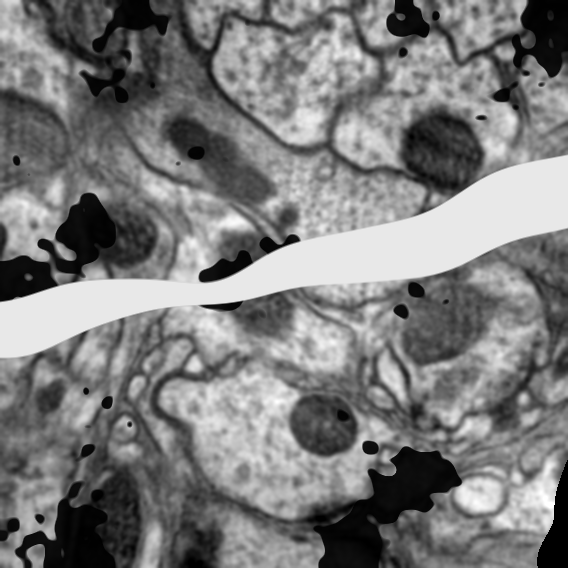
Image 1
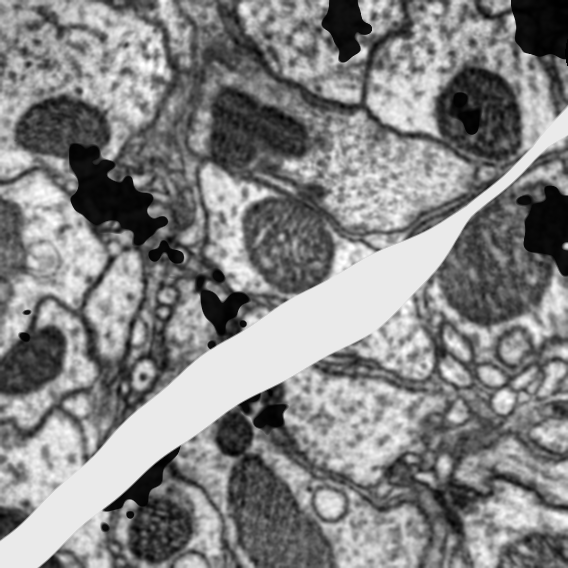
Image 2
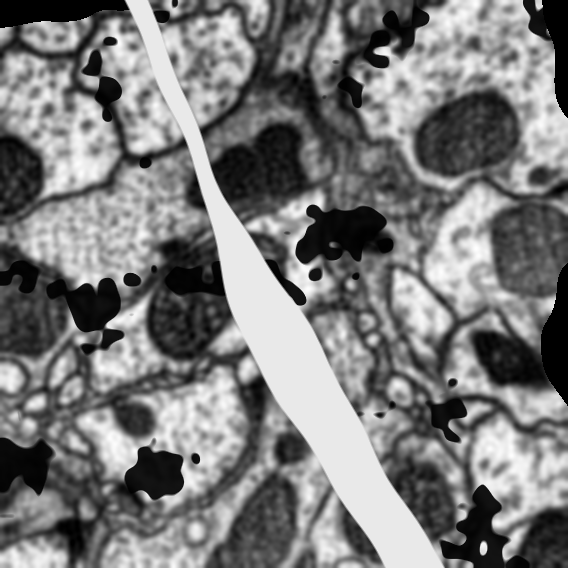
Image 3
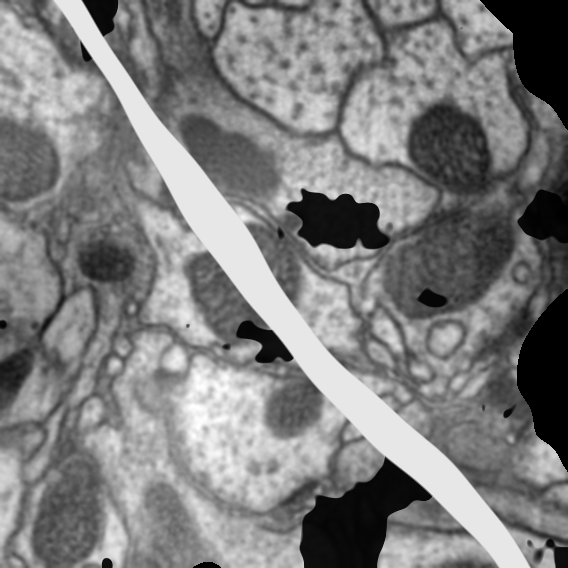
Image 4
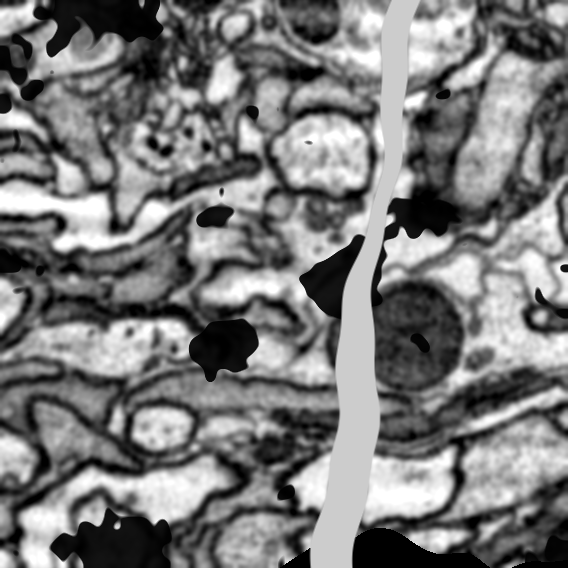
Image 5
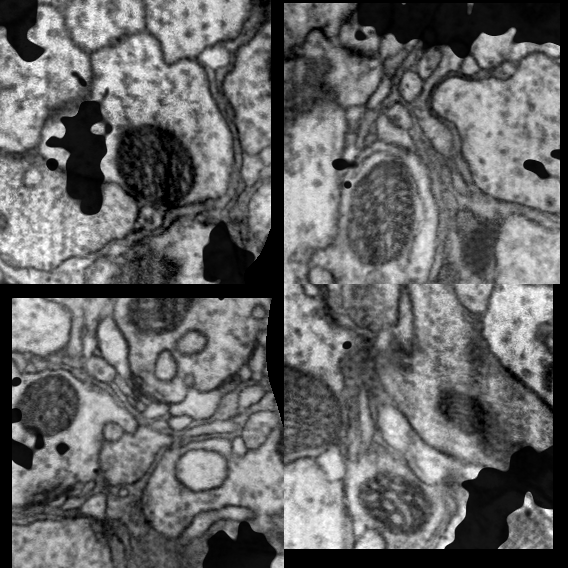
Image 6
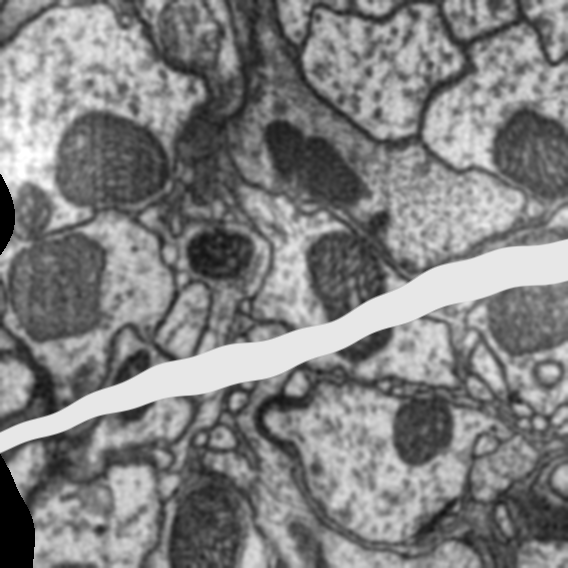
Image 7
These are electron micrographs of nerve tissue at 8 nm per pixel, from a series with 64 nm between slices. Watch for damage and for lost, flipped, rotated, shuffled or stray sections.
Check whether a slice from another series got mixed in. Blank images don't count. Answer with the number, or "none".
5

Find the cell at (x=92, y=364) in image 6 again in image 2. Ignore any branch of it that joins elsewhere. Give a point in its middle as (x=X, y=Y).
(x=450, y=370)

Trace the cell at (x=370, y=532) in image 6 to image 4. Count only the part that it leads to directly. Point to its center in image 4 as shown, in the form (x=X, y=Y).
(x=65, y=339)

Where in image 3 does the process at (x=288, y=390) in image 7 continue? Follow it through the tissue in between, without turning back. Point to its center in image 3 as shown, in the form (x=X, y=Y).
(x=248, y=371)

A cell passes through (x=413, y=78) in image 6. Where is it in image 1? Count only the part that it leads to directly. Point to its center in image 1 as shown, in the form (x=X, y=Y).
(x=136, y=386)

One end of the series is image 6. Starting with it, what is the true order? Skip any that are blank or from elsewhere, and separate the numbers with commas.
6, 1, 7, 4, 3, 2

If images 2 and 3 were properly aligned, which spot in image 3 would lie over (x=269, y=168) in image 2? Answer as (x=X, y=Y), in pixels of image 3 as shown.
(x=243, y=207)

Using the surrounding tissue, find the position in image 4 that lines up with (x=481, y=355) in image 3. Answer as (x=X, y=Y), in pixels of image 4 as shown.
(x=15, y=388)

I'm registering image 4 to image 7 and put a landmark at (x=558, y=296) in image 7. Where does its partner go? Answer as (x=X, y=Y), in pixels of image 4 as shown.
(x=461, y=256)

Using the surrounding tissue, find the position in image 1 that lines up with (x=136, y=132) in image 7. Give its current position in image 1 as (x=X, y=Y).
(x=40, y=114)

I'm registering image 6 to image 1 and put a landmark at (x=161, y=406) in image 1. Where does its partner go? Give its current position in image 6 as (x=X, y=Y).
(x=437, y=107)

